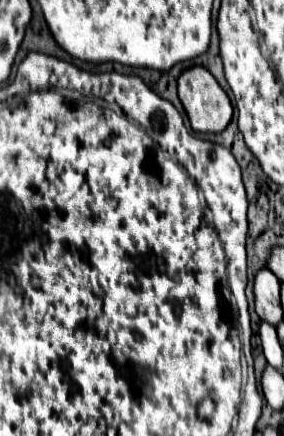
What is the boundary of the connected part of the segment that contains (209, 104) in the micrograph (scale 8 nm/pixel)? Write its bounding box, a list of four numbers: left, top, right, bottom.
[179,66,233,132]

